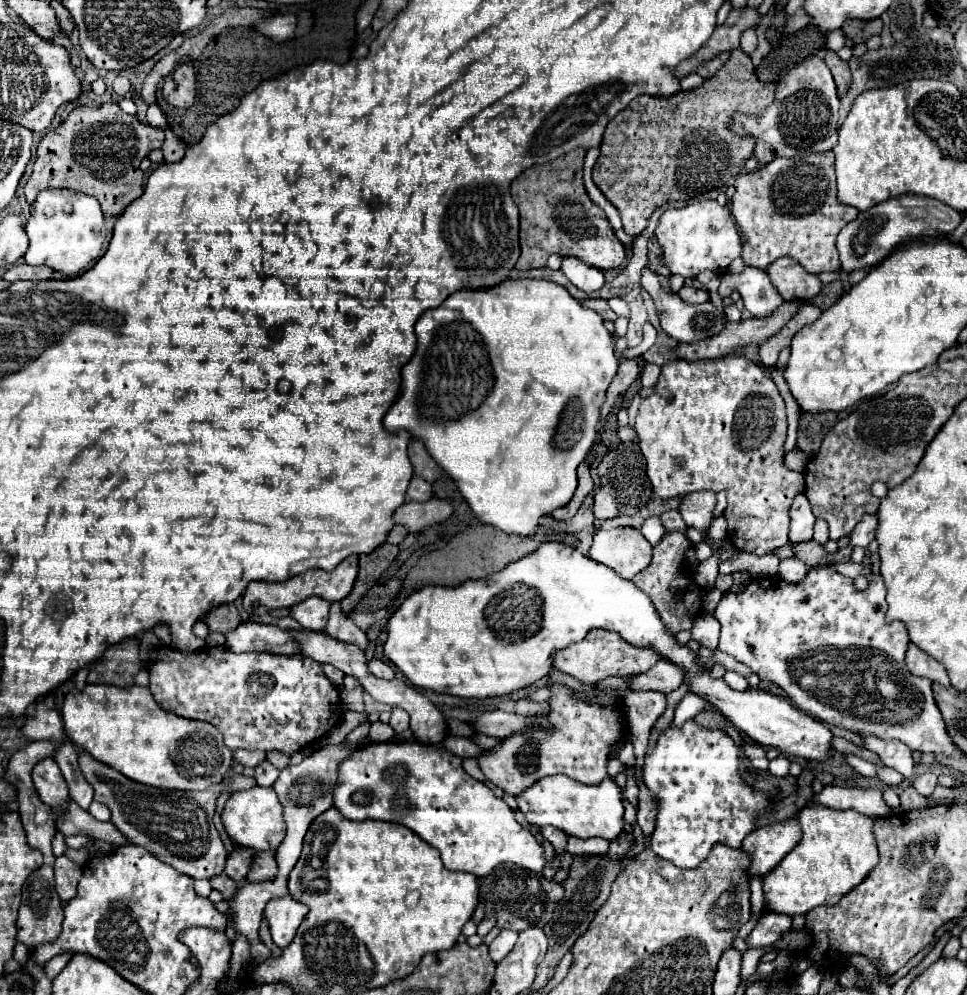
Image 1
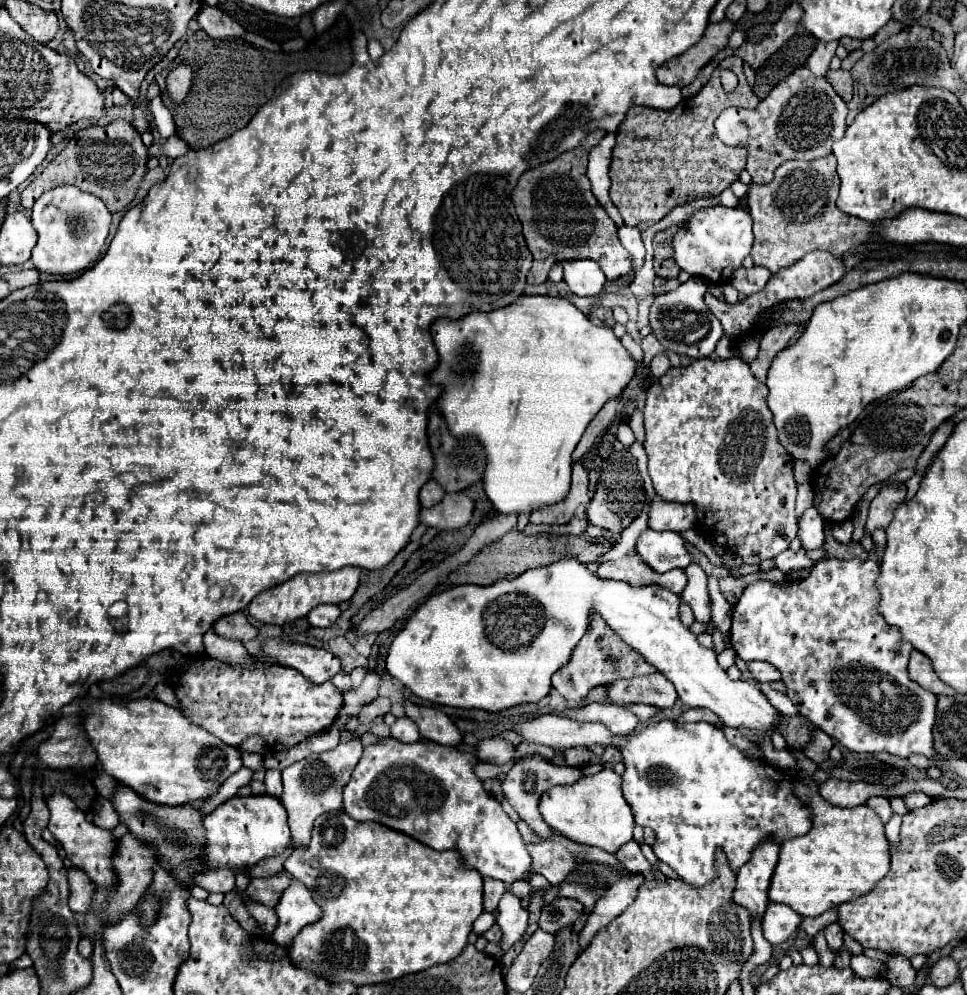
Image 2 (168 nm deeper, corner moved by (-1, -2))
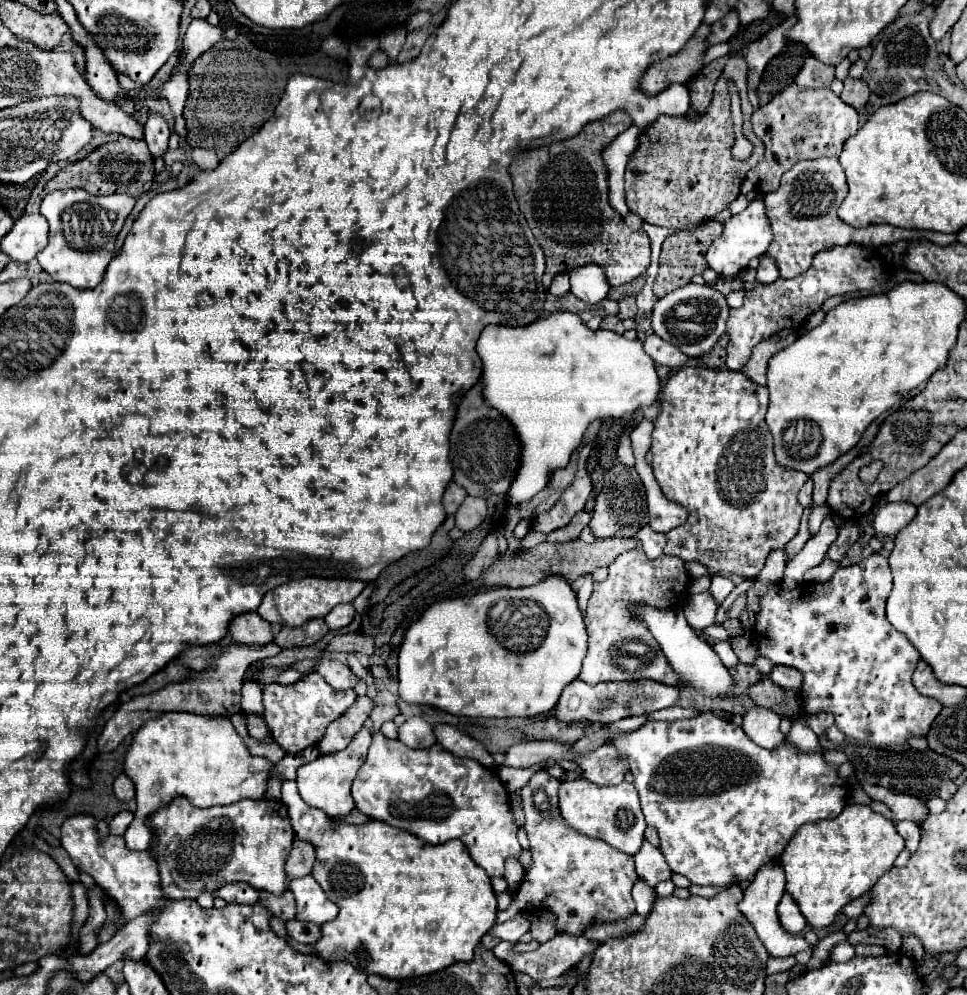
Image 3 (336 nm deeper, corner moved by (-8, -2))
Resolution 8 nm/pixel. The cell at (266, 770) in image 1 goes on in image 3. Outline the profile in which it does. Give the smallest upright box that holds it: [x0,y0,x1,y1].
[282,780,496,978]

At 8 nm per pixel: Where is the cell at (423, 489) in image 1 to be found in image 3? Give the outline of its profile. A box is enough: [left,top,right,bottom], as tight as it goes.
[444,482,466,514]

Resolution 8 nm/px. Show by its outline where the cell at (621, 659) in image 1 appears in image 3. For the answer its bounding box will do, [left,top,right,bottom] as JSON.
[580,550,690,686]

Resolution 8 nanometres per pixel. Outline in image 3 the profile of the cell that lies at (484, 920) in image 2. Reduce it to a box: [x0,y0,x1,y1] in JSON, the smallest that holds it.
[498,770,638,936]

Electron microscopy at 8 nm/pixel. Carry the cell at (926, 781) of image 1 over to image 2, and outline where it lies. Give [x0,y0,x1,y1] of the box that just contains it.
[903,792,933,810]

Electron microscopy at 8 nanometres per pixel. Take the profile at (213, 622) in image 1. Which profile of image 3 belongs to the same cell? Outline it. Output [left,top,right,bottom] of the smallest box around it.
[230,612,274,646]

